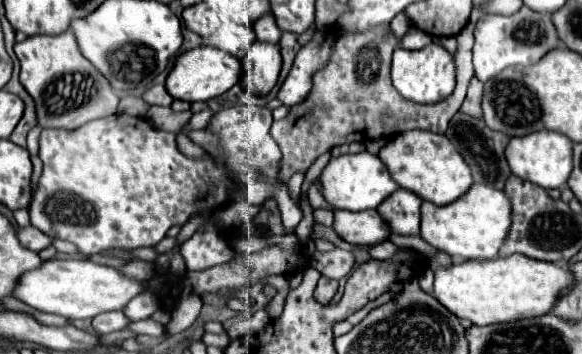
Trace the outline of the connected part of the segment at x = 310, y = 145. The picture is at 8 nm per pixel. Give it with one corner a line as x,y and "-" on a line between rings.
469,22
463,32
455,36
457,50
453,54
453,62
457,66
457,86
447,100
433,106
419,106
409,102
393,88
389,68
391,54
399,46
399,40
389,32
389,24
371,28
365,34
347,34
339,38
331,50
329,62
313,74
313,88
309,96
303,102
291,106
289,114
271,126
271,136
281,148
281,168
277,178
287,182
295,172
307,172
307,168
321,154
341,144
393,138
407,130
445,134
447,124
461,108
469,80
473,78
473,30
475,26

